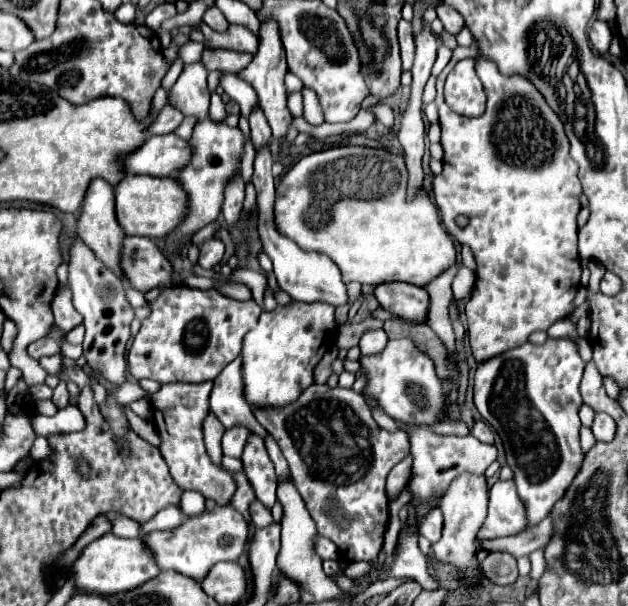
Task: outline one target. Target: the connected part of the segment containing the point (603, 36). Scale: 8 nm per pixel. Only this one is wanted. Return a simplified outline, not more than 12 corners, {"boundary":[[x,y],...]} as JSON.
{"boundary":[[595,20],[589,28],[589,40],[599,54],[611,44],[609,26]]}

